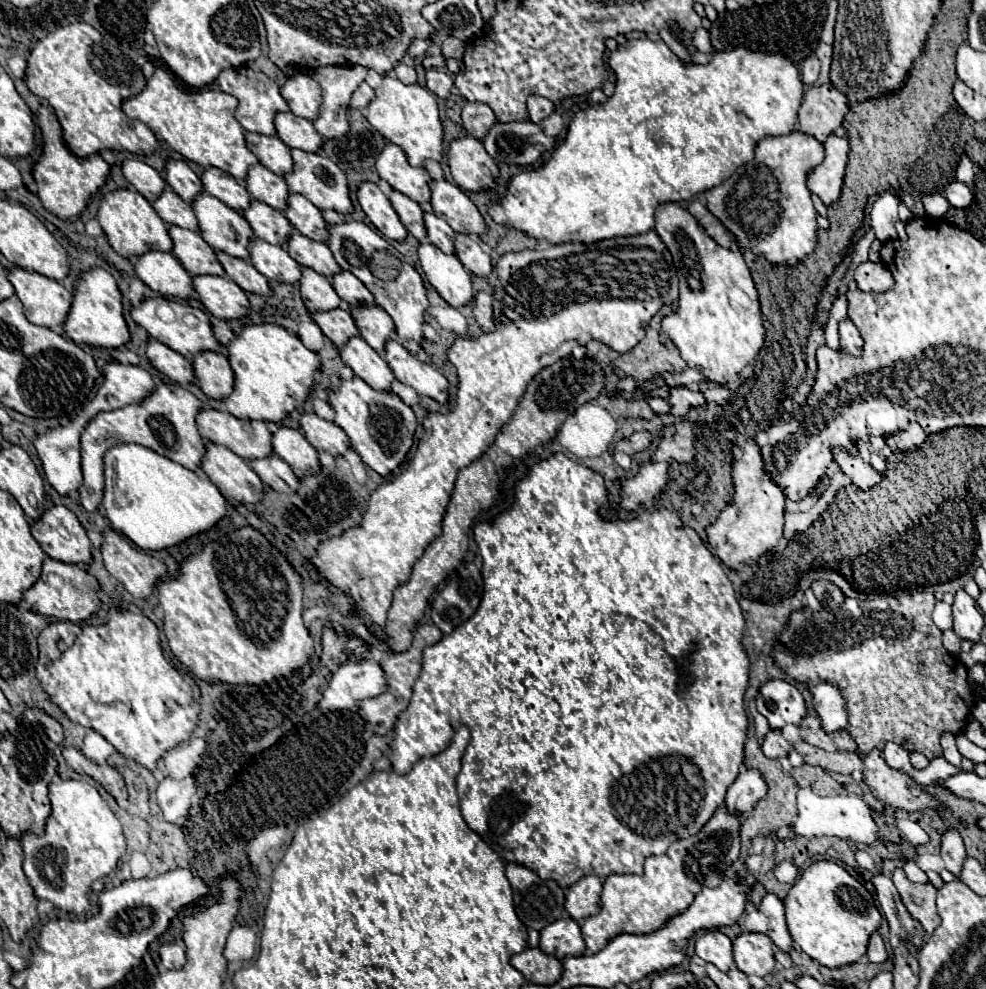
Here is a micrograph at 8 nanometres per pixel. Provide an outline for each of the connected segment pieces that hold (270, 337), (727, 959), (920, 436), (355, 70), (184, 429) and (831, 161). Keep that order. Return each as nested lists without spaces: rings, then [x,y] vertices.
[[[272,323],[244,325],[226,345],[226,353],[234,371],[234,391],[224,399],[210,399],[208,405],[238,419],[280,423],[292,409],[306,401],[314,383],[314,371],[320,367],[320,359],[314,351],[306,349],[296,335]]]
[[[718,929],[704,931],[698,937],[694,951],[698,957],[702,957],[706,963],[716,965],[720,971],[728,971],[730,967],[734,967],[730,939],[724,933],[720,933]]]
[[[910,423],[906,431],[898,431],[886,437],[886,443],[892,451],[914,451],[924,445],[924,439],[926,439],[926,433],[922,431],[922,427],[918,423]]]
[[[332,65],[310,71],[322,87],[320,113],[312,123],[324,139],[336,139],[348,131],[348,101],[366,73],[368,69],[362,65]]]
[[[162,383],[138,405],[126,405],[114,411],[102,411],[92,419],[86,429],[82,431],[80,445],[82,445],[82,473],[84,481],[78,489],[80,503],[86,511],[96,511],[102,501],[104,491],[104,471],[102,471],[102,457],[106,449],[118,443],[138,443],[144,445],[190,471],[200,467],[200,459],[204,455],[204,441],[196,429],[196,413],[202,409],[202,403],[184,387],[176,383]]]
[[[828,137],[826,143],[826,157],[824,161],[814,167],[806,177],[806,187],[810,193],[818,195],[822,203],[828,207],[834,201],[838,201],[844,181],[844,169],[848,161],[848,141],[842,137]]]

